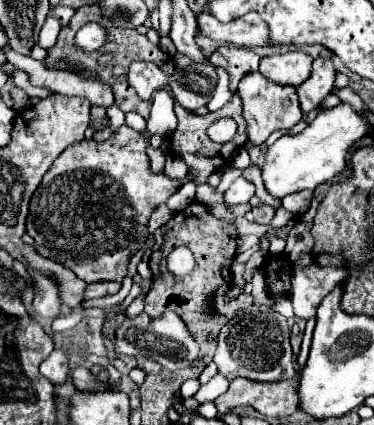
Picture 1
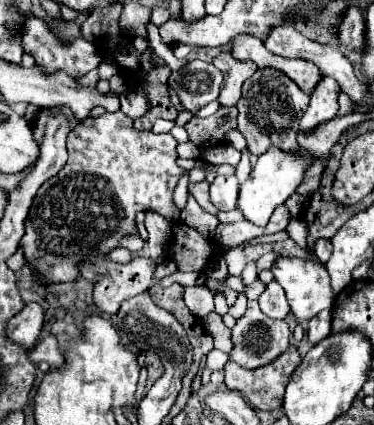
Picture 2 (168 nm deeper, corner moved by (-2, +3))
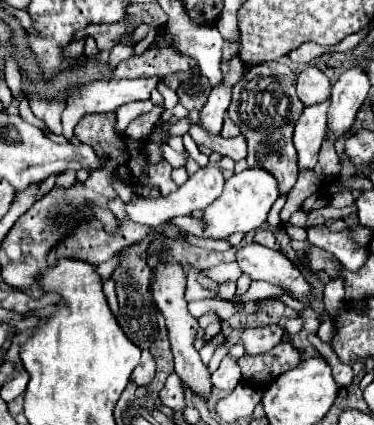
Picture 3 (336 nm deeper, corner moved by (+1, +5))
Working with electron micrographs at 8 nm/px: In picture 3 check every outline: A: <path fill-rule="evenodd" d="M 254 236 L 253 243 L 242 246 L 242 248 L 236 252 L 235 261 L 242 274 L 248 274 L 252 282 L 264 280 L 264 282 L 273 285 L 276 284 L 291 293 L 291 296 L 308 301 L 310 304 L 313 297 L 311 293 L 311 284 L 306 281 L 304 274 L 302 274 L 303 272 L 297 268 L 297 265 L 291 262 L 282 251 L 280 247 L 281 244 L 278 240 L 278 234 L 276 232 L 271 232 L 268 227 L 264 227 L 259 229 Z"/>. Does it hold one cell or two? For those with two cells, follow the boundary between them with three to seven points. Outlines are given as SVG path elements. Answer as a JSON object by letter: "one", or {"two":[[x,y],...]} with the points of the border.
{"A":{"two":[[253,243],[259,243],[282,252]]}}

